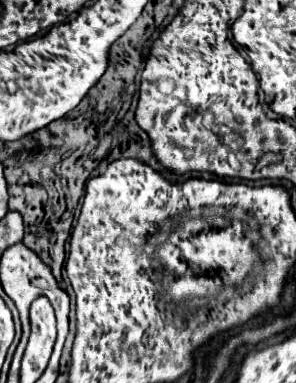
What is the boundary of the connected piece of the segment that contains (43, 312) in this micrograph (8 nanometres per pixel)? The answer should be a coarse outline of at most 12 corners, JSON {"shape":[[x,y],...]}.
{"shape":[[50,301],[30,307],[32,333],[26,351],[52,351],[56,317]]}

